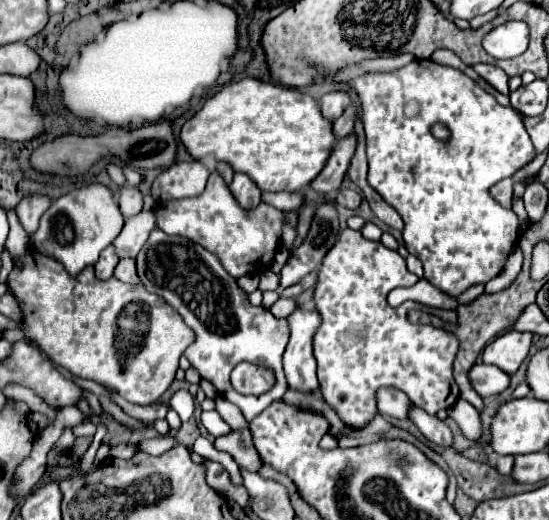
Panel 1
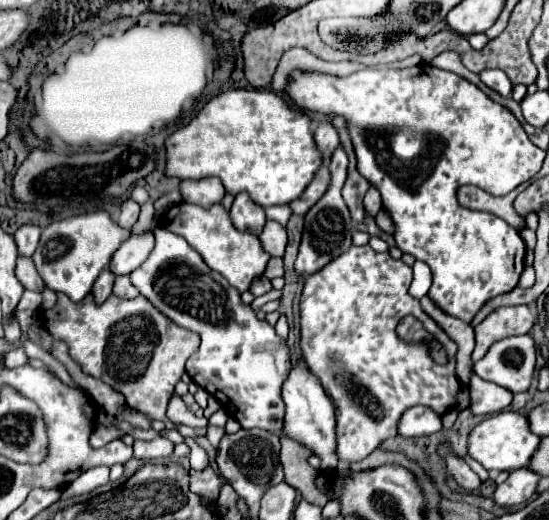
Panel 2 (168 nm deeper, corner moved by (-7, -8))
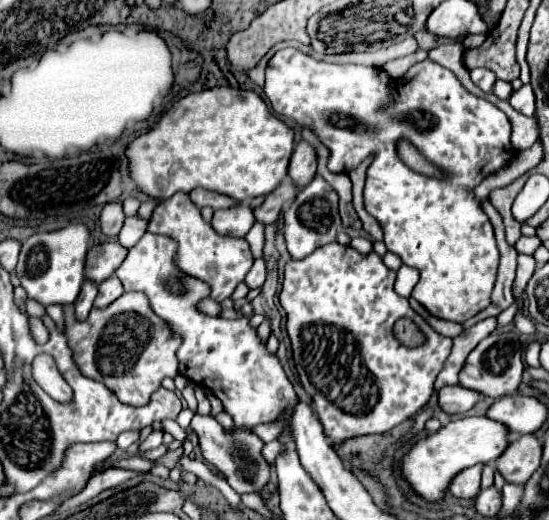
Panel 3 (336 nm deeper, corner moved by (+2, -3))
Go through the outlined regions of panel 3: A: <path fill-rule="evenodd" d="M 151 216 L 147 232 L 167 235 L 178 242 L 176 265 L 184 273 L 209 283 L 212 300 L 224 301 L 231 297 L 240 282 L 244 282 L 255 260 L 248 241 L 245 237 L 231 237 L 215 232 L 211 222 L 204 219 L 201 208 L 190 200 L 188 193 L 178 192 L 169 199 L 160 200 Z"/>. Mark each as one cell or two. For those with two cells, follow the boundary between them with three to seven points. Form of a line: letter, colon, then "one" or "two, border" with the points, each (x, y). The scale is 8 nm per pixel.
A: one

